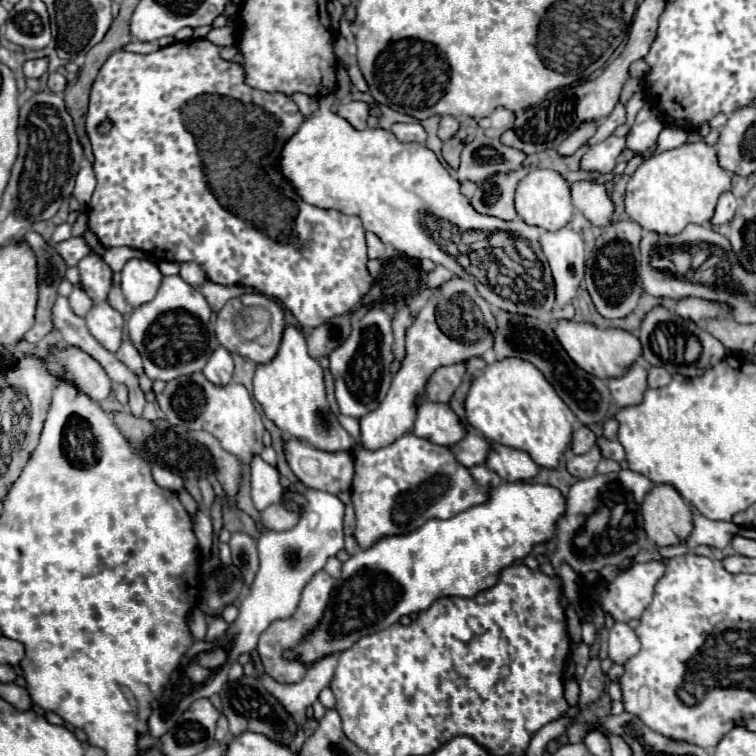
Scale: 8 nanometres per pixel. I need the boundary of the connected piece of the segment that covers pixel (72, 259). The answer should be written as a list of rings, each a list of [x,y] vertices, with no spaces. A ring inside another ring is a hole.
[[[70,237],[68,241],[58,243],[56,249],[58,249],[58,253],[62,255],[62,259],[66,261],[68,267],[78,265],[78,261],[80,261],[82,257],[86,257],[86,255],[92,253],[92,249],[88,247],[88,243],[86,243],[84,237]]]

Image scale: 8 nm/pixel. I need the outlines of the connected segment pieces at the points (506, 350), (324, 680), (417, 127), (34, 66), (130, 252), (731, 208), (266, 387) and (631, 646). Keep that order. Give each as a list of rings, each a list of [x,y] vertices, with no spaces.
[[[494,309],[494,317],[498,323],[498,331],[494,335],[494,353],[496,353],[498,361],[502,361],[506,357],[518,357],[518,359],[532,363],[536,369],[540,369],[542,375],[548,379],[548,383],[556,389],[560,399],[580,419],[580,423],[592,425],[592,423],[600,423],[606,419],[608,407],[610,407],[610,391],[608,391],[606,383],[602,379],[586,373],[584,369],[580,369],[568,357],[568,353],[564,351],[564,347],[560,345],[560,341],[554,335],[552,323],[546,323],[546,321],[540,321],[534,317],[526,317],[526,315],[508,313],[502,309]]]
[[[336,655],[324,657],[316,665],[312,665],[306,677],[298,683],[278,683],[266,673],[262,673],[258,679],[274,697],[278,697],[278,701],[282,701],[282,705],[286,705],[288,713],[296,715],[302,713],[306,707],[310,707],[318,699],[318,693],[330,685],[334,669],[336,669]]]
[[[394,123],[390,129],[398,141],[416,141],[424,143],[426,141],[426,131],[420,123]]]
[[[32,59],[24,63],[24,75],[40,79],[48,71],[48,59]]]
[[[110,247],[110,249],[106,249],[106,263],[110,265],[112,271],[120,271],[124,267],[124,263],[130,261],[132,257],[144,259],[146,253],[138,251],[138,249],[130,249],[130,247]]]
[[[728,191],[728,193],[724,193],[724,195],[720,197],[720,201],[718,201],[716,209],[714,209],[714,217],[710,219],[710,223],[712,223],[712,225],[722,225],[722,223],[728,223],[728,221],[734,217],[736,207],[738,207],[736,197],[734,197],[730,191]]]
[[[286,325],[282,331],[282,341],[278,353],[272,361],[256,367],[254,373],[254,397],[262,405],[268,419],[272,419],[280,429],[296,437],[298,441],[310,443],[324,451],[350,451],[354,441],[346,429],[336,421],[334,413],[326,401],[324,371],[316,359],[306,351],[304,333],[296,327]]]
[[[616,621],[608,637],[608,657],[612,659],[612,663],[624,665],[638,651],[640,651],[640,641],[634,629],[630,629],[626,623]]]

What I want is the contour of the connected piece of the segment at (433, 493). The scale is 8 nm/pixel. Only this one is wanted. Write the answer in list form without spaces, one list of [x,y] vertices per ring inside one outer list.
[[[412,433],[402,435],[388,447],[378,451],[366,451],[362,447],[354,449],[356,473],[352,483],[354,509],[356,509],[356,529],[360,549],[368,549],[374,541],[386,535],[410,533],[422,521],[432,517],[448,519],[470,505],[486,499],[486,491],[474,485],[468,469],[458,465],[446,447],[434,445],[426,439],[418,439]]]

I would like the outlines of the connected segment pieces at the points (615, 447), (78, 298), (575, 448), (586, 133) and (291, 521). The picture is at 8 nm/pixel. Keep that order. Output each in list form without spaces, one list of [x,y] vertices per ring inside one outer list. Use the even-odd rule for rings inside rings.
[[[598,439],[598,445],[602,449],[602,455],[608,457],[608,459],[614,459],[614,461],[624,461],[624,449],[620,445],[618,439]]]
[[[76,285],[74,291],[68,295],[68,303],[70,303],[70,309],[72,309],[76,315],[84,317],[84,315],[88,313],[88,305],[90,305],[90,301],[88,301],[86,291],[84,291],[80,285]]]
[[[580,425],[580,427],[576,427],[574,437],[572,437],[572,453],[576,453],[576,455],[586,453],[592,449],[594,443],[596,443],[596,435],[588,427]]]
[[[592,121],[592,123],[586,123],[586,125],[580,125],[560,147],[558,147],[558,153],[560,155],[572,155],[580,145],[584,145],[590,137],[592,137],[592,133],[596,131],[596,123]]]
[[[272,505],[264,511],[260,511],[260,523],[264,529],[286,531],[298,523],[298,513],[288,511],[284,505]]]

